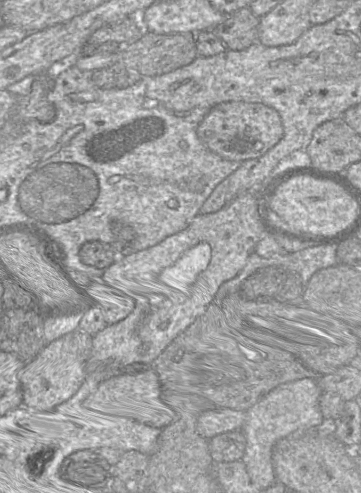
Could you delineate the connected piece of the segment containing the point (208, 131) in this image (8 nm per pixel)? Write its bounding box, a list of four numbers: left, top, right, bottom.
[197,101,284,162]

